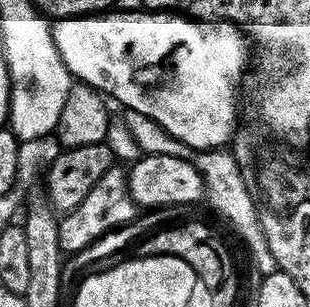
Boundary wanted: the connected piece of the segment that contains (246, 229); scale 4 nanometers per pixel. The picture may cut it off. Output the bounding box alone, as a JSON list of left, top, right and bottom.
[195,150,277,274]

